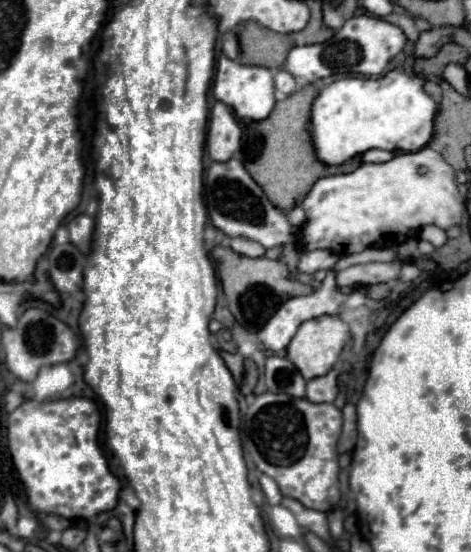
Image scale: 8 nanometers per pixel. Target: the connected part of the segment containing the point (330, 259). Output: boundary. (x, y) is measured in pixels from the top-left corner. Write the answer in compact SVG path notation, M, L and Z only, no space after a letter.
M303 253L299 259L299 271L313 275L321 269L331 269L339 261L339 255L335 253Z

